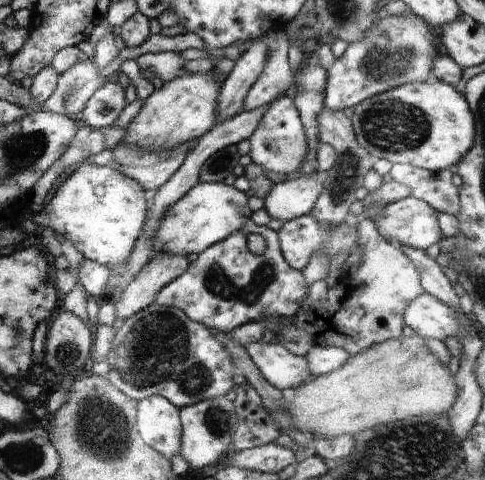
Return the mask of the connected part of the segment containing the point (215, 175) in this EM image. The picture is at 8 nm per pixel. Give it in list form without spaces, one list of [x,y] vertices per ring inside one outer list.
[[[229,145],[218,150],[209,156],[201,167],[200,182],[221,183],[225,177],[234,172],[240,158],[238,145]]]

